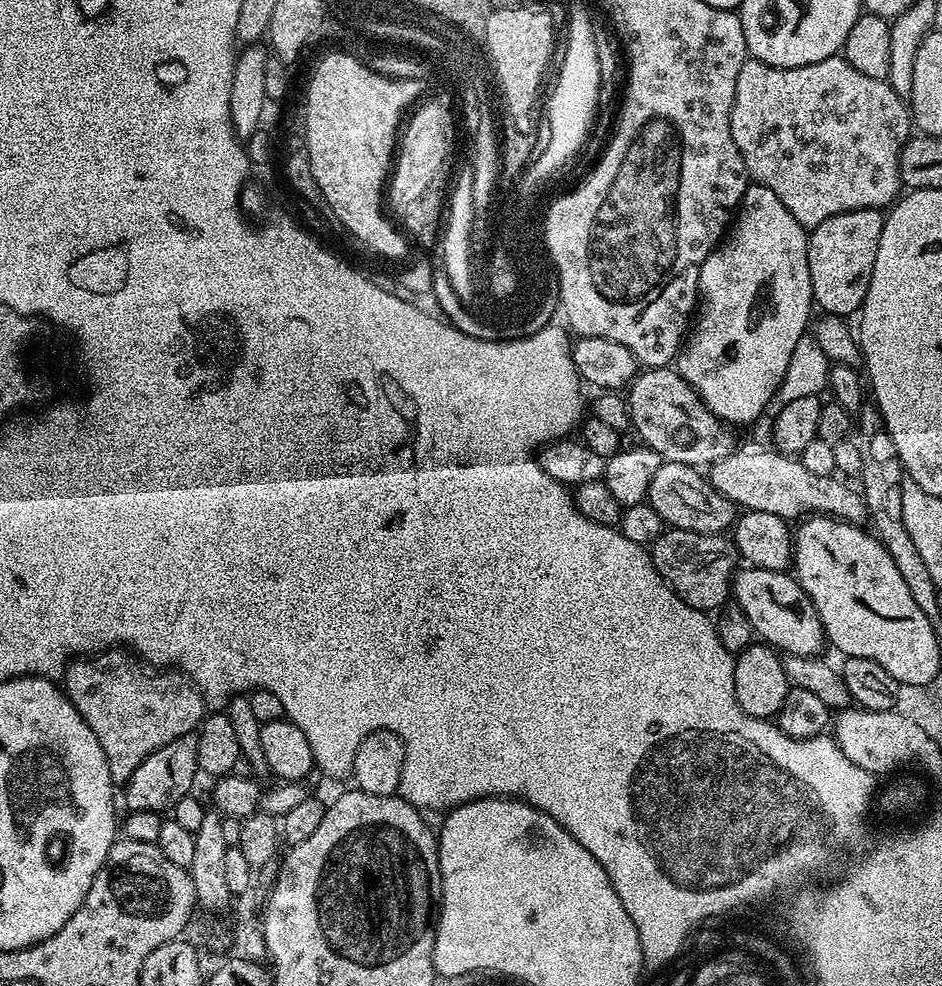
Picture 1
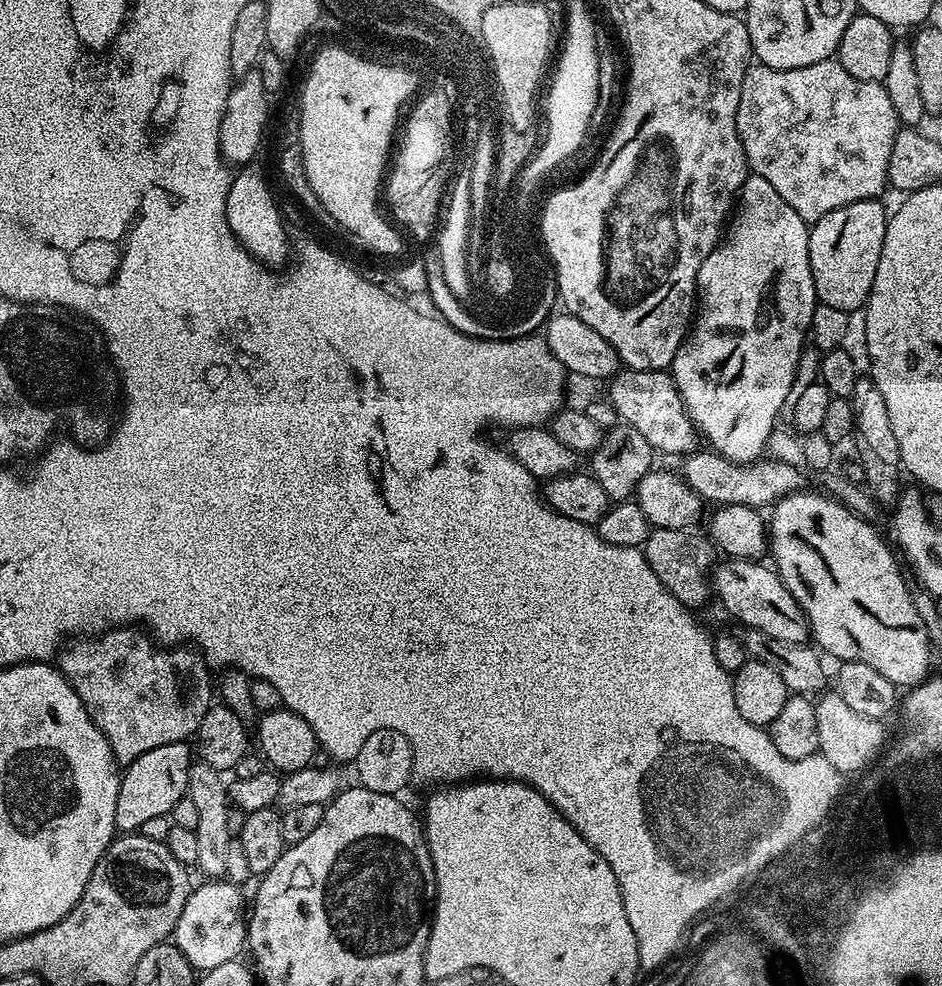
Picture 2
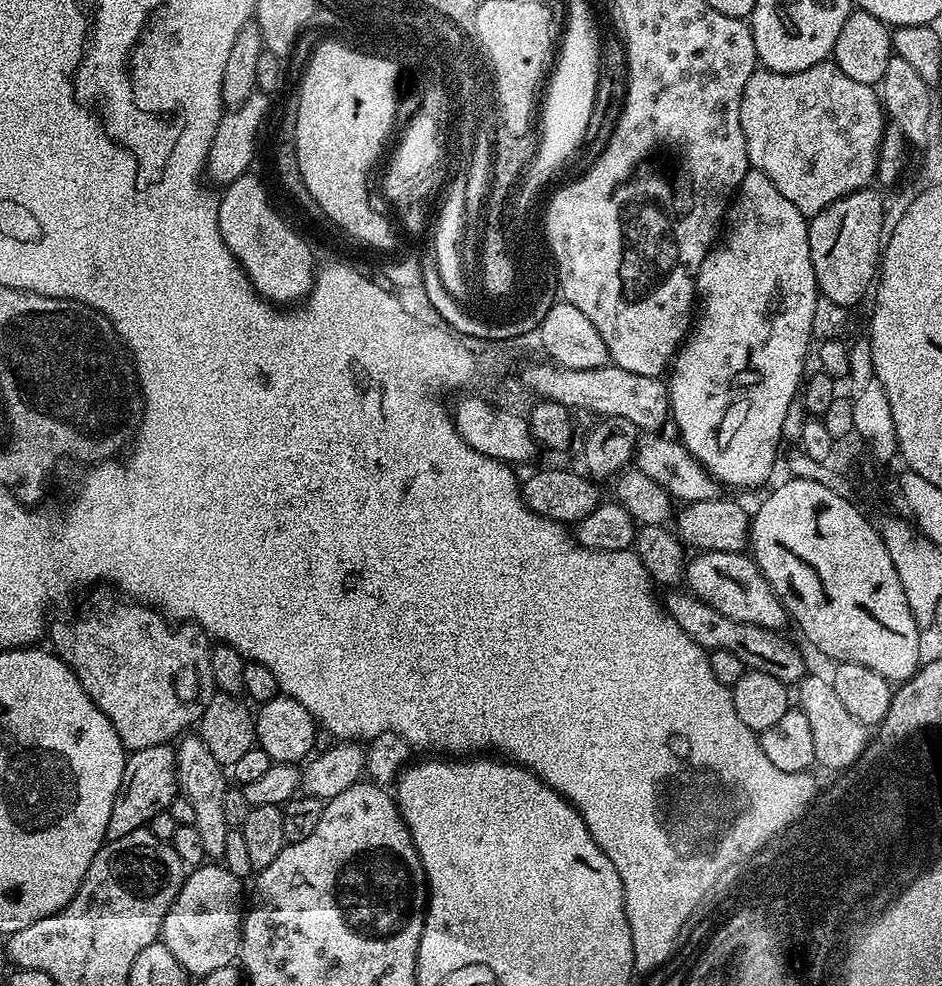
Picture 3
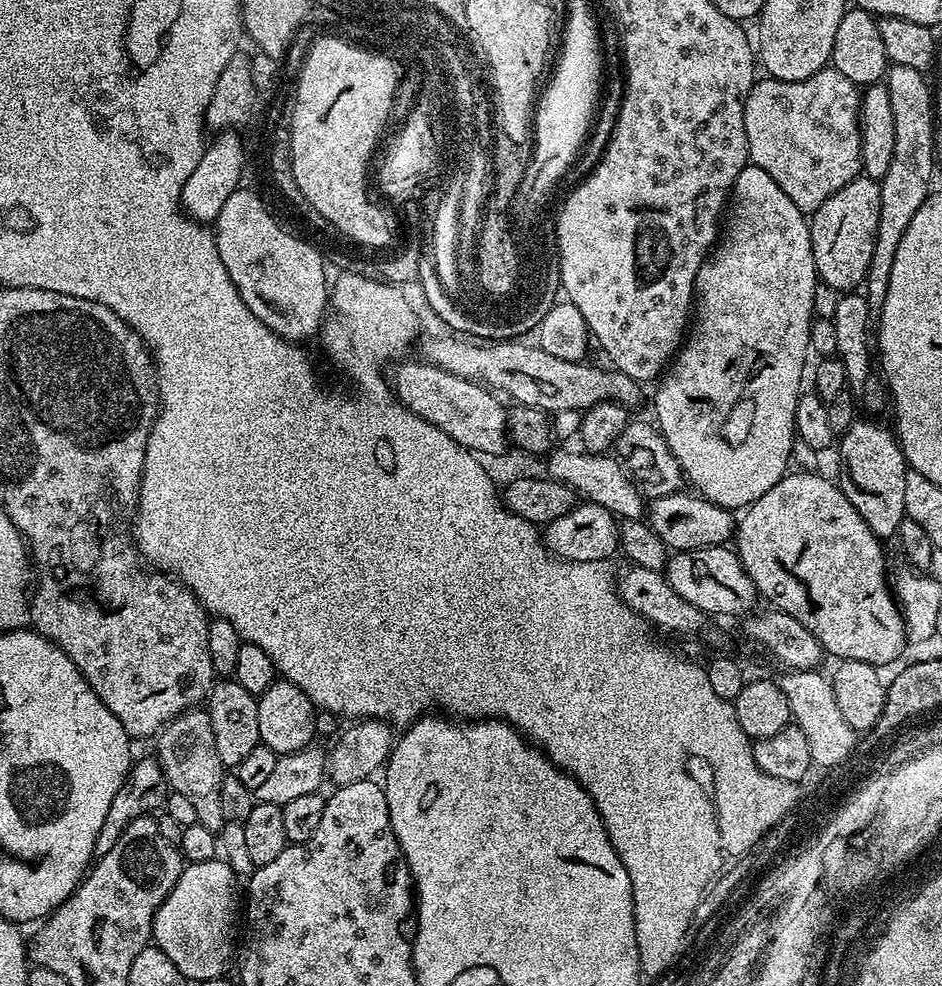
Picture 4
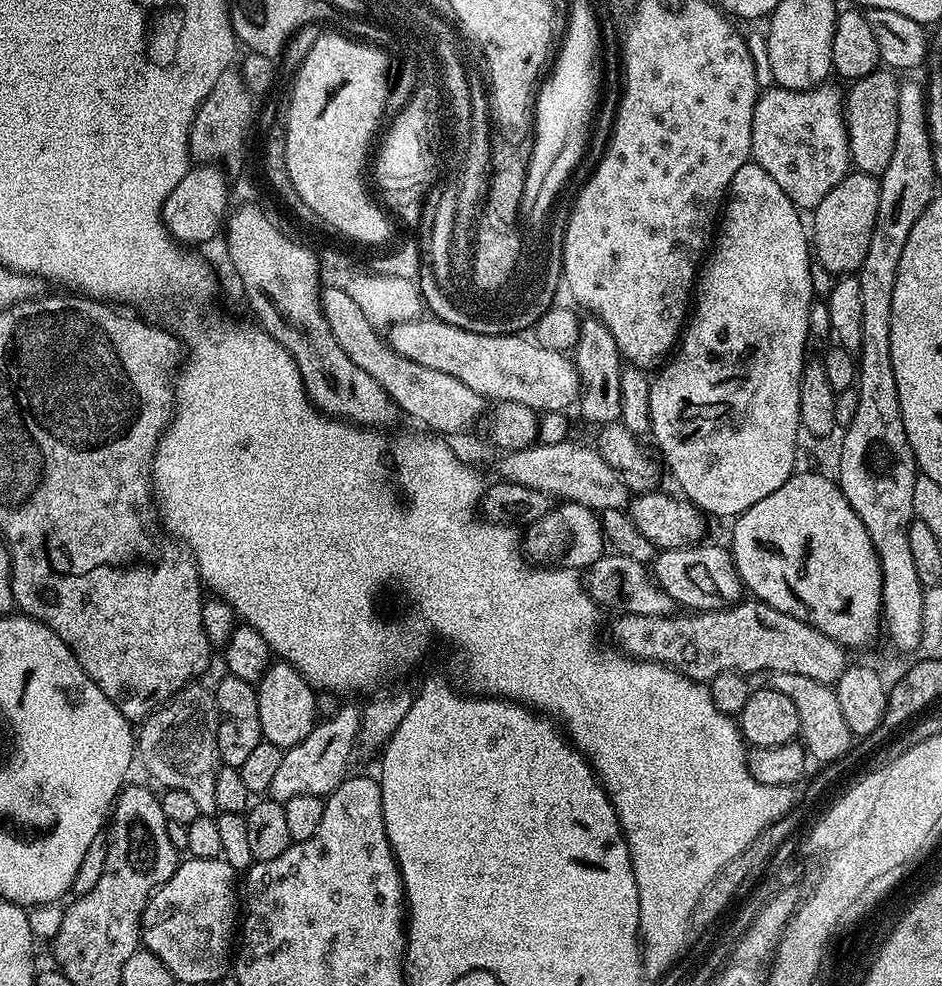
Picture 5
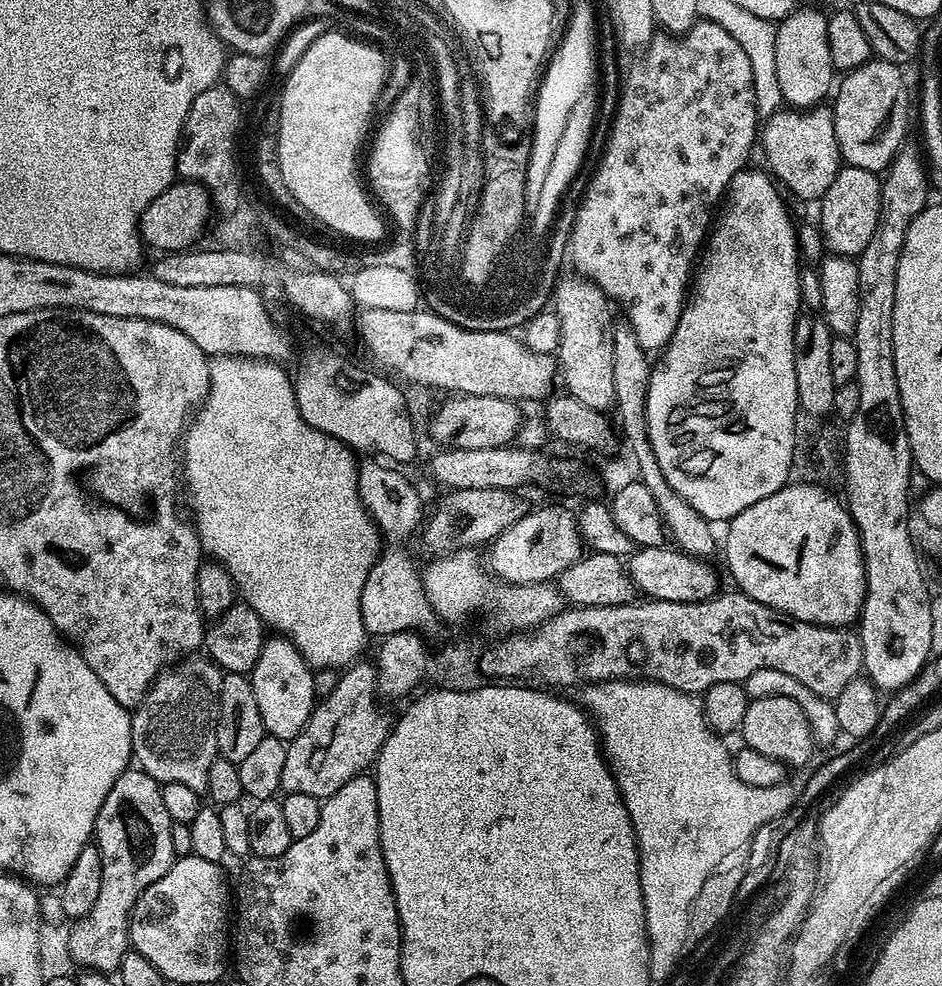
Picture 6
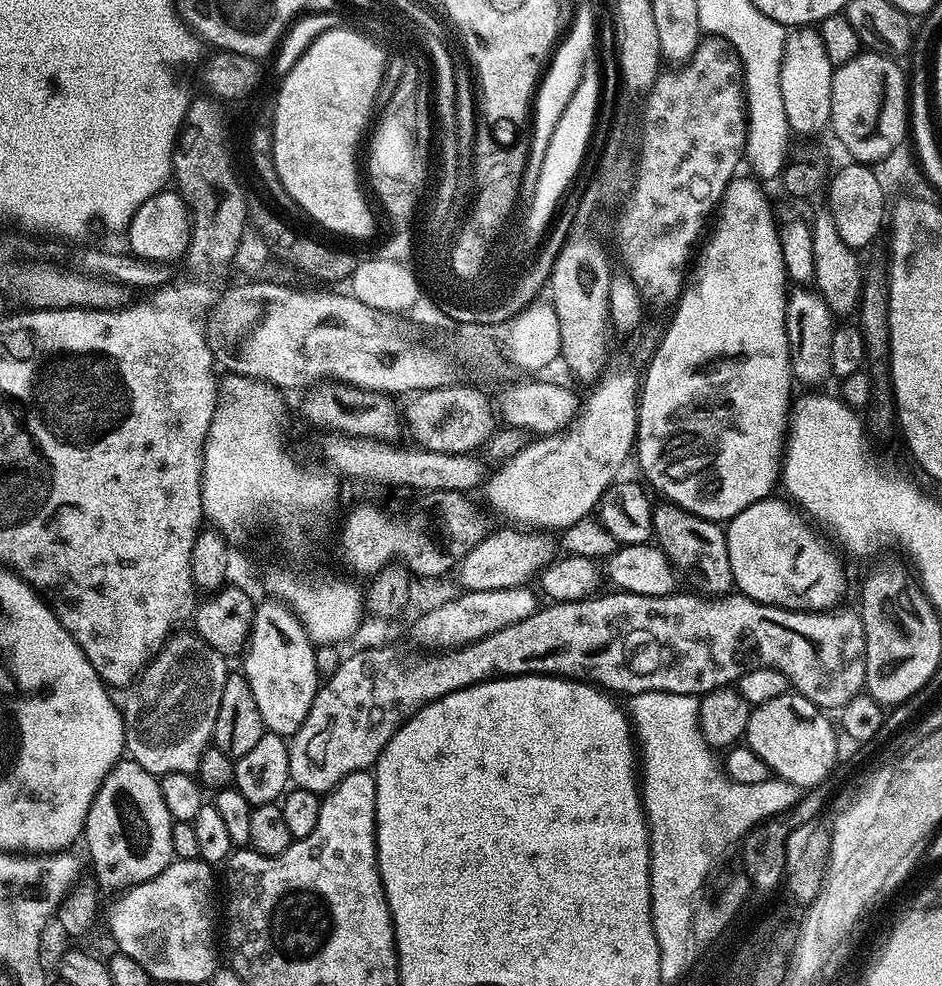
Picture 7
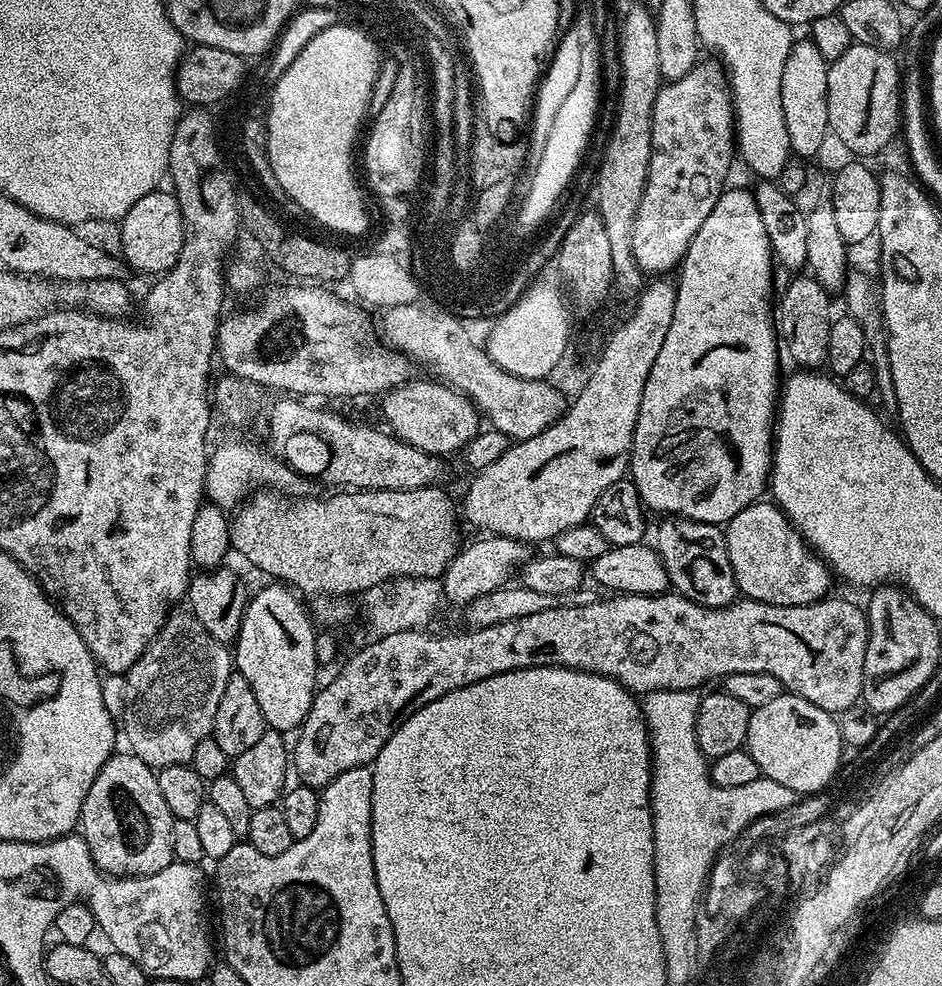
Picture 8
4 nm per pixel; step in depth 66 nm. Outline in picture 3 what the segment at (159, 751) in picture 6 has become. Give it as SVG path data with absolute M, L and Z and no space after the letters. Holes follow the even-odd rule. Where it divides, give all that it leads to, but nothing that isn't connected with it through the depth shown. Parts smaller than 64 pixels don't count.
M185 734L179 737L176 750L176 783L179 795L194 809L194 824L202 837L206 857L223 857L226 850L226 834L230 831L225 817L225 799L230 787L225 765L210 754L206 742L198 734Z

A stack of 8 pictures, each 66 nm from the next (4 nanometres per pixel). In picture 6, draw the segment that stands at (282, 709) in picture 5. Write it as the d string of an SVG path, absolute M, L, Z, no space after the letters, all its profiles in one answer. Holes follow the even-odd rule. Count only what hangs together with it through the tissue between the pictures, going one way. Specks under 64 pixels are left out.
M276 634L265 639L250 679L254 686L254 698L258 698L258 711L262 713L267 735L291 742L307 726L312 710L318 703L313 673L302 654L285 636Z

